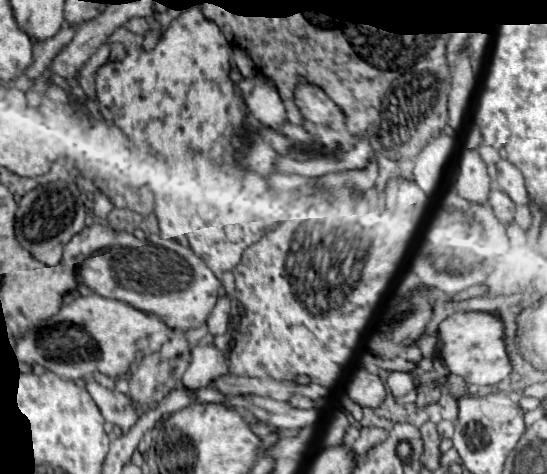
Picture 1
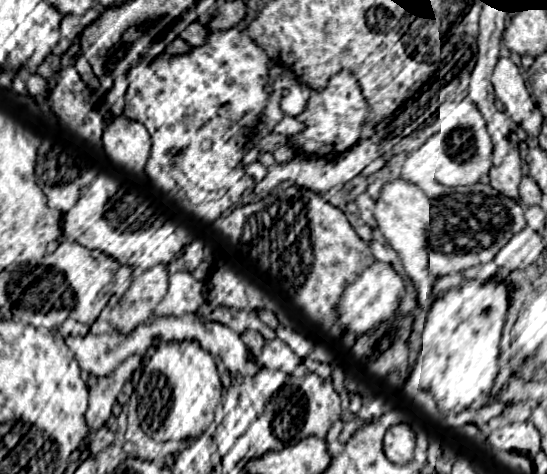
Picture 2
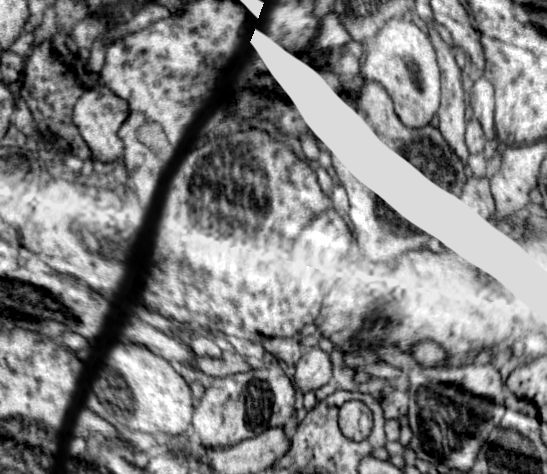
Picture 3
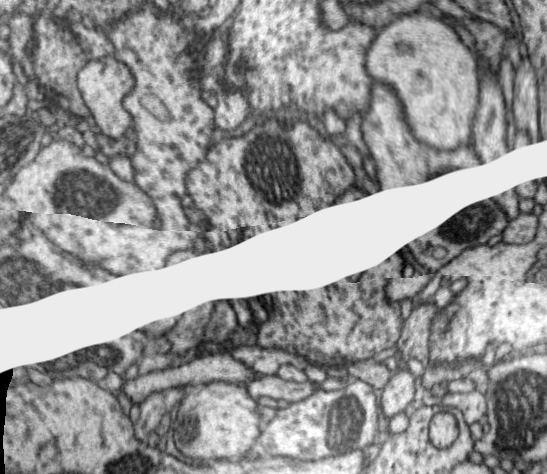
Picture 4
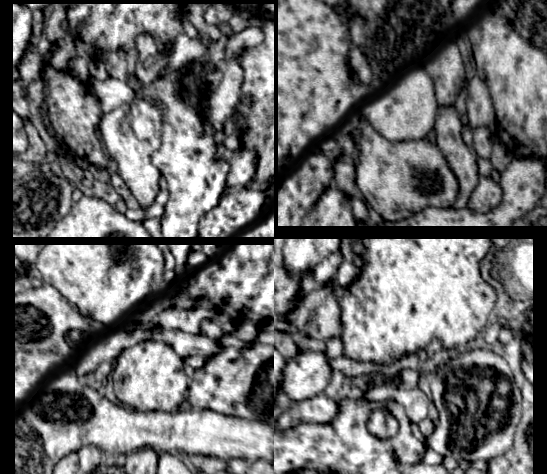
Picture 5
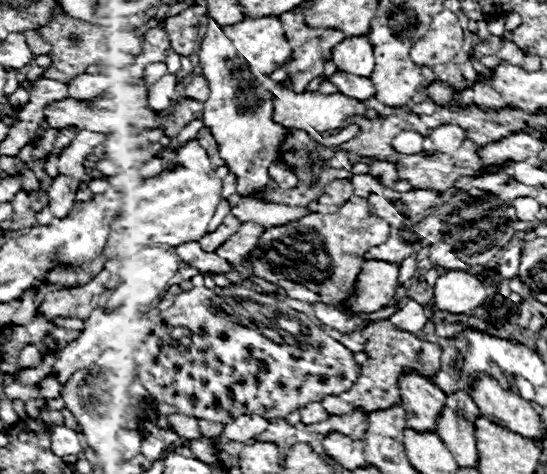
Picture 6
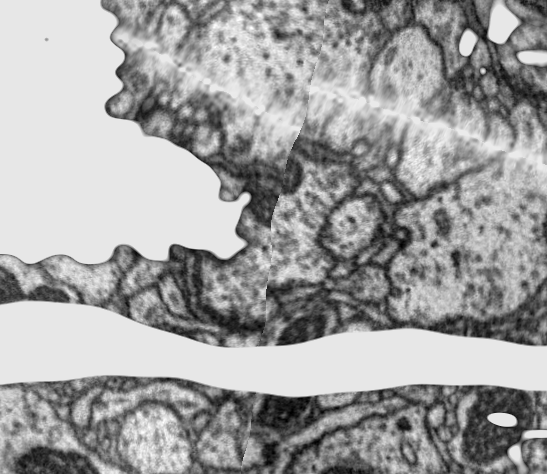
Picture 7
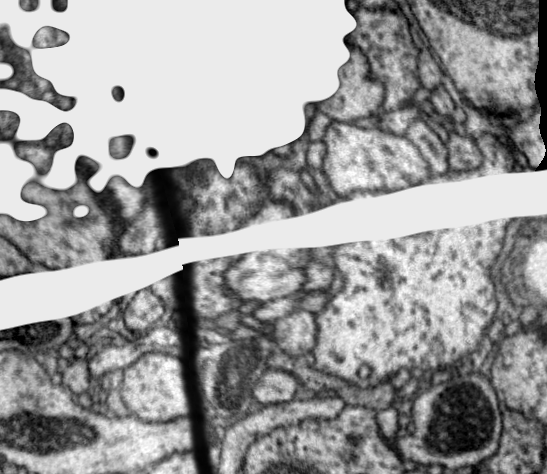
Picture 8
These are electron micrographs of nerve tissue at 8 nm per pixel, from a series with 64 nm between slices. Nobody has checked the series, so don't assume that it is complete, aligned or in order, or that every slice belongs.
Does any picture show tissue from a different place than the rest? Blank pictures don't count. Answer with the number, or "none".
6

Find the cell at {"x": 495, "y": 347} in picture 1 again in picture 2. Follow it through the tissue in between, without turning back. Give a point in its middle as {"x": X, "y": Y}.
{"x": 459, "y": 338}

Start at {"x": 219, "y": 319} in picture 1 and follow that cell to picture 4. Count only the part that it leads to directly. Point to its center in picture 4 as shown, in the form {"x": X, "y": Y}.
{"x": 222, "y": 326}

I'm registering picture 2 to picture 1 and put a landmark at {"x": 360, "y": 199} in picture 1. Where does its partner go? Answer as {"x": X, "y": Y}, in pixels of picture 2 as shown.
{"x": 342, "y": 186}

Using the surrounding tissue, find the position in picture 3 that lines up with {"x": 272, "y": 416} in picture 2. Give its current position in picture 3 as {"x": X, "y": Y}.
{"x": 244, "y": 412}

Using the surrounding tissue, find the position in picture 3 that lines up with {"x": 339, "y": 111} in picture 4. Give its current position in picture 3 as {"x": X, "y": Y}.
{"x": 316, "y": 147}

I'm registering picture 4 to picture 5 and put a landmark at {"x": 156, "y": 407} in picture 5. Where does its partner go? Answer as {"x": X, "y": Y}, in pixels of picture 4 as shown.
{"x": 224, "y": 455}

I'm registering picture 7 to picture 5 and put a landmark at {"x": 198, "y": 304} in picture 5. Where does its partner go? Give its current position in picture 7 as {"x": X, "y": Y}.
{"x": 199, "y": 319}

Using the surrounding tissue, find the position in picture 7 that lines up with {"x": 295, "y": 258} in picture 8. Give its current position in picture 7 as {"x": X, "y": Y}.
{"x": 359, "y": 223}

